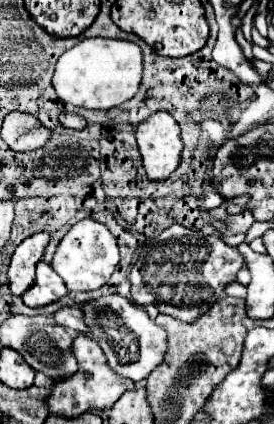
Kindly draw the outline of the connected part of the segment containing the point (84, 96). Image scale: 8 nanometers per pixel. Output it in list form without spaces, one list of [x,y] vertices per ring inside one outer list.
[[[83,39],[73,49],[65,51],[55,67],[53,87],[61,101],[87,107],[87,109],[111,109],[129,101],[143,79],[143,55],[141,47],[121,39]]]

